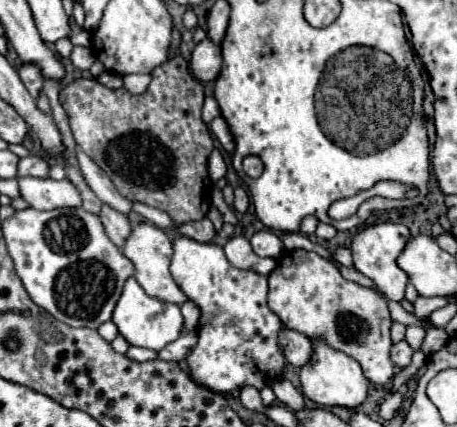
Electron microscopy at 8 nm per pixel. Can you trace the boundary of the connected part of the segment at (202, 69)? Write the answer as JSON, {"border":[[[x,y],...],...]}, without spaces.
{"border":[[[209,38],[201,40],[191,54],[191,72],[201,82],[215,80],[219,76],[221,64],[223,64],[221,48],[215,46]]]}

